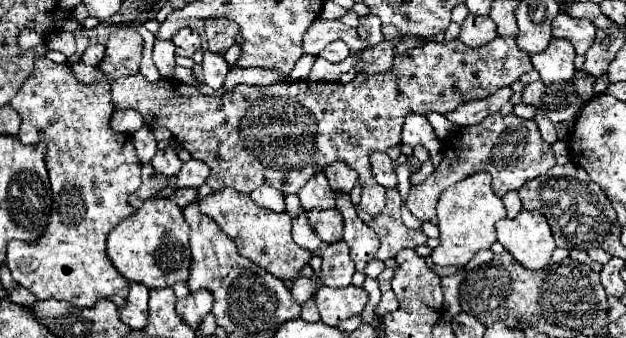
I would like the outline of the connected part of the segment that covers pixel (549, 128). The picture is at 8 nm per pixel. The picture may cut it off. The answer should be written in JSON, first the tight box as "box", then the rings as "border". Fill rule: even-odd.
{"box":[535,111,557,145],"border":[[[537,111],[537,117],[535,117],[535,123],[539,125],[539,131],[541,131],[541,137],[545,143],[553,145],[557,141],[557,131],[555,131],[555,125],[553,121],[543,113],[543,111]]]}

